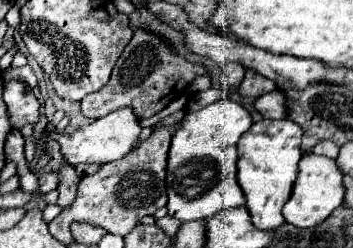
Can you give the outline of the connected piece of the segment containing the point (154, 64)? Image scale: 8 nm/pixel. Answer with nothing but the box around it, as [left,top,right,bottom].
[80,30,206,120]

